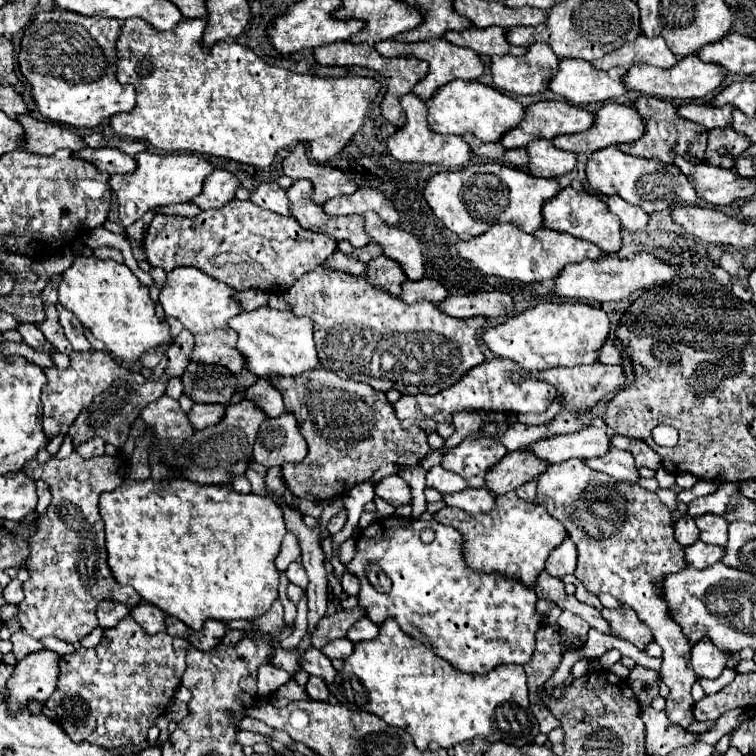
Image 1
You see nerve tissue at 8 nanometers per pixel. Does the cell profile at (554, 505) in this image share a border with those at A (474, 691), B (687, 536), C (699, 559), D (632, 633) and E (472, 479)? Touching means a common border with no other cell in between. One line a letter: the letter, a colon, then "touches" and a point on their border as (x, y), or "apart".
A: apart
B: touches (675, 536)
C: touches (686, 557)
D: touches (639, 619)
E: apart

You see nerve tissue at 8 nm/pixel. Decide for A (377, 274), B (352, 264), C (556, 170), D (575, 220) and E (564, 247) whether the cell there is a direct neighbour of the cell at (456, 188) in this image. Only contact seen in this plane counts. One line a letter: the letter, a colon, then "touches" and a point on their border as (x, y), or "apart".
A: apart
B: apart
C: touches (541, 176)
D: touches (543, 205)
E: touches (502, 222)

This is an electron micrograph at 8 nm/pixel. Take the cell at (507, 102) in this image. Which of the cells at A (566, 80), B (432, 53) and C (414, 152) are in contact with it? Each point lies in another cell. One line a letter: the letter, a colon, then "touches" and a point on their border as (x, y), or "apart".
A: apart
B: touches (450, 82)
C: touches (434, 130)

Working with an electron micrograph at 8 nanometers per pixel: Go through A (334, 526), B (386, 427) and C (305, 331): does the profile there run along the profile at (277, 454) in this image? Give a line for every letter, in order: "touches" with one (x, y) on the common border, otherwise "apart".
A: apart
B: touches (302, 435)
C: apart

